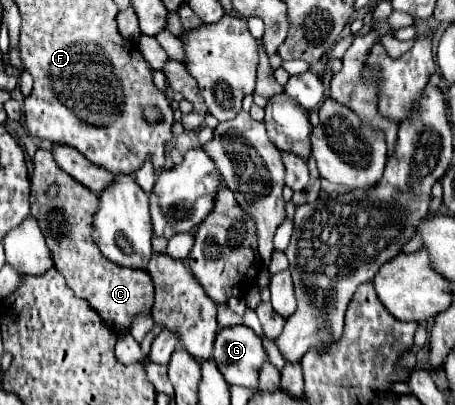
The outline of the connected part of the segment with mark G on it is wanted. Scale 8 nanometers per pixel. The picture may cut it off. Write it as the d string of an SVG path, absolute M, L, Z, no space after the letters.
M234 325L218 331L212 359L230 385L258 389L258 369L268 357L262 339L250 327Z

